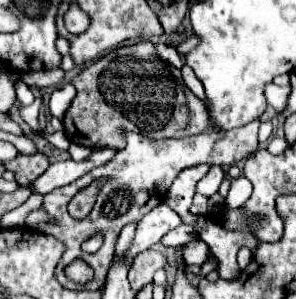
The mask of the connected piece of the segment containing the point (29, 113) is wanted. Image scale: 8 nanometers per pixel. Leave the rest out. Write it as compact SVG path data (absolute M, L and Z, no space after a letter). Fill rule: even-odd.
M36 99L30 107L25 109L24 106L21 106L19 109L21 117L32 127L32 131L38 131L38 111L40 111L40 105L42 105L42 99Z

